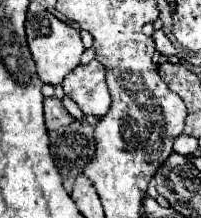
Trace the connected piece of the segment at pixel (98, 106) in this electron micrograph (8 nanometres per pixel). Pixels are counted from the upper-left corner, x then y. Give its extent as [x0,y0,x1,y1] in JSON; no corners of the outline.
[62,60,110,116]

